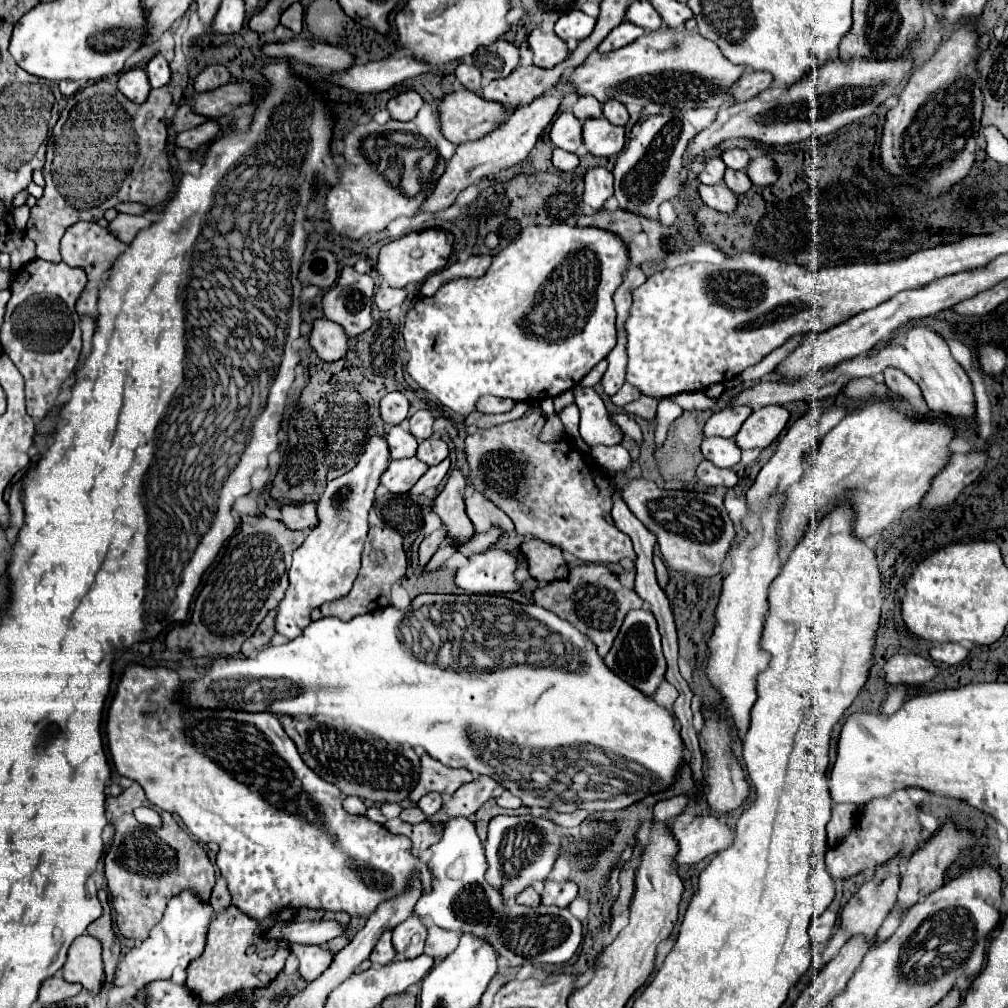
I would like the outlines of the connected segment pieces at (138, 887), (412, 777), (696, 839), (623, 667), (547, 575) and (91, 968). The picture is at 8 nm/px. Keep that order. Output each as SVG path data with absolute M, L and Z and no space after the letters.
M124 810L114 822L114 842L104 858L108 890L112 894L112 908L116 912L116 926L126 938L138 942L146 940L150 928L160 922L172 896L184 888L192 888L200 892L204 900L208 900L216 882L216 872L206 850L178 826L172 814L160 812L160 816L162 826L148 828L136 822L130 810Z
M280 716L282 724L290 724L292 728L286 728L286 734L294 740L294 744L298 746L298 752L302 756L302 760L306 762L308 768L312 768L320 778L324 778L326 782L338 786L342 790L342 794L346 796L358 796L362 800L370 800L370 802L402 802L410 796L412 788L416 786L418 780L418 770L420 770L420 756L414 752L414 748L404 748L404 750L392 750L388 752L388 744L380 738L368 736L368 734L358 734L354 730L350 730L348 726L342 724L318 724L316 720L300 720L300 718L292 718L292 716Z
M696 816L690 824L674 822L670 826L676 836L676 864L696 864L702 858L726 850L734 842L734 830L716 816Z
M640 608L640 610L628 612L628 616L626 616L616 640L614 640L614 646L604 656L604 662L614 674L628 680L634 688L638 688L646 696L652 696L656 692L658 684L664 680L666 660L664 660L664 654L662 654L658 624L656 624L656 618L650 610Z
M532 538L522 544L522 552L528 558L528 572L532 578L552 582L568 576L568 566L560 548Z
M86 932L78 936L68 950L68 960L62 968L62 974L66 982L78 982L86 990L98 992L100 982L104 980L100 942Z

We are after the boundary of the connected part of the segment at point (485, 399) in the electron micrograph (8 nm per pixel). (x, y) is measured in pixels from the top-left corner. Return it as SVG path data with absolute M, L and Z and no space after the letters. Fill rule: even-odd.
M482 396L476 402L476 410L484 414L498 414L498 412L508 412L514 406L512 400L500 400L496 396Z

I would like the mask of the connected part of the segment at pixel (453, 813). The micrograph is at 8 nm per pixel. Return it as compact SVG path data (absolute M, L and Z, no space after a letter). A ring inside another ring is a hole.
M482 776L480 782L470 782L460 786L450 800L446 800L440 808L440 812L436 812L432 818L428 818L430 824L440 824L446 826L448 820L452 818L467 817L474 824L476 823L475 813L486 800L492 798L492 790L494 790L496 782L490 776Z

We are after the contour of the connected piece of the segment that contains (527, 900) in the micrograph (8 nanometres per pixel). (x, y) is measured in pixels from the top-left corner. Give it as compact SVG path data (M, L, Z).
M524 888L524 892L520 892L520 896L516 896L516 902L536 908L536 906L540 906L540 894L534 888Z

